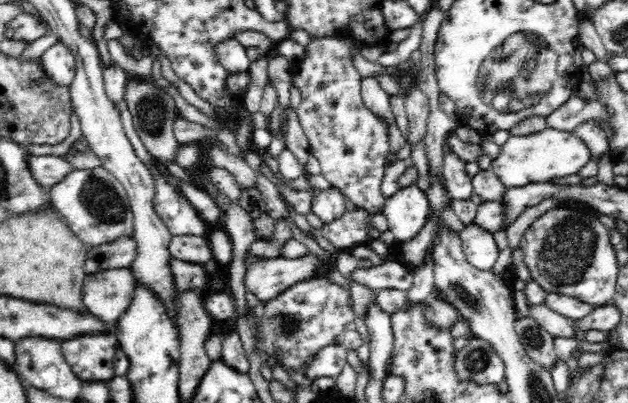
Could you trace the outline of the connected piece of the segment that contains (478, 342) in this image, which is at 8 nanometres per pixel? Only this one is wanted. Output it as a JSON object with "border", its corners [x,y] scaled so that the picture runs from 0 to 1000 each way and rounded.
{"border":[[[753,834],[747,851],[726,876],[723,913],[732,943],[758,943],[764,953],[796,950],[806,921],[793,868],[780,849]]]}

